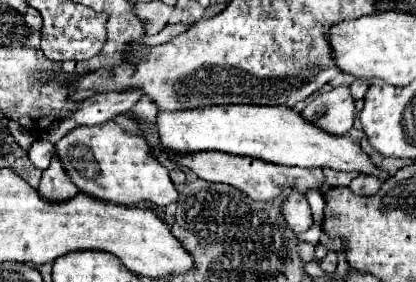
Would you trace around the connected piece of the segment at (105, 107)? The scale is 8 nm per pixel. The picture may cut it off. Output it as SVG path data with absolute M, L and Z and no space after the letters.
M140 89L96 93L90 99L84 99L80 109L72 117L64 117L64 121L54 123L54 127L46 131L46 139L56 143L74 125L98 125L98 123L104 123L104 121L112 119L116 113L130 111L140 101L140 97L142 97Z

